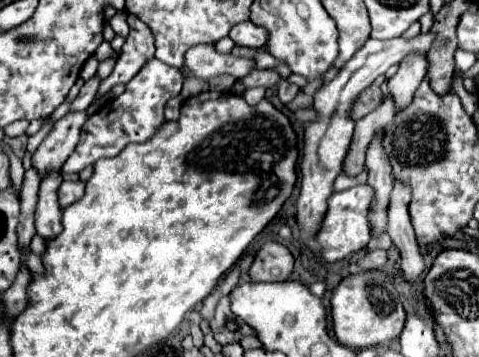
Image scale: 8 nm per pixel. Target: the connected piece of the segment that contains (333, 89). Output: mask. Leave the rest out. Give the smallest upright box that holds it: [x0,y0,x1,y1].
[297,33,433,239]

